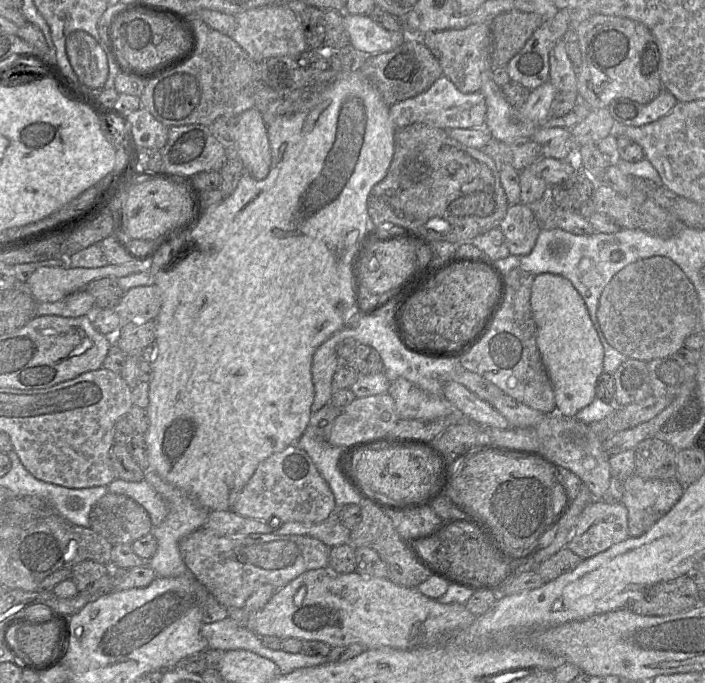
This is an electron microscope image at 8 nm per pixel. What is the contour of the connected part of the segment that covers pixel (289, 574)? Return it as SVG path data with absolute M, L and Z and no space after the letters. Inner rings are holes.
M200 528L180 541L183 561L195 579L224 607L243 608L249 596L260 586L270 584L276 590L299 575L329 565L330 548L306 535L253 533L221 536Z

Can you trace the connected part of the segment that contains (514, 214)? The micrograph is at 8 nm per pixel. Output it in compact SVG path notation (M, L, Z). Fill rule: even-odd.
M522 203L509 205L498 228L502 231L511 255L529 254L542 227L533 212Z

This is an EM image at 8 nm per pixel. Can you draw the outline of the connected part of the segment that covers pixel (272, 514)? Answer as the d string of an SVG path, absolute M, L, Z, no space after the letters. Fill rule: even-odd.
M291 444L257 466L248 483L234 499L230 510L261 521L317 524L327 519L337 508L329 485L308 453L296 444Z

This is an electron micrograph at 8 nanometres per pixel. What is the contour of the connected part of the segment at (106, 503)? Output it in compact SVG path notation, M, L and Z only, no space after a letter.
M110 492L95 503L89 517L90 528L113 546L131 544L153 528L143 506L128 496Z

